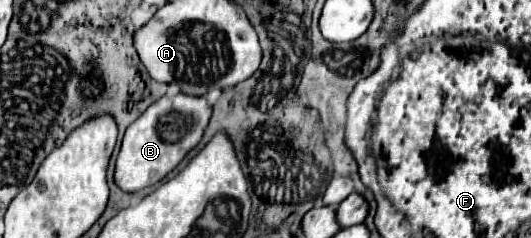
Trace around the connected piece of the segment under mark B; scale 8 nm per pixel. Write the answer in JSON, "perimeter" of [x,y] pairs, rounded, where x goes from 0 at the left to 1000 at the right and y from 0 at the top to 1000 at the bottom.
{"perimeter":[[[347,391],[305,408],[286,433],[234,559],[215,702],[218,786],[234,811],[252,811],[305,761],[347,668],[347,651],[373,609],[395,475],[399,441],[384,408],[358,408]]]}

